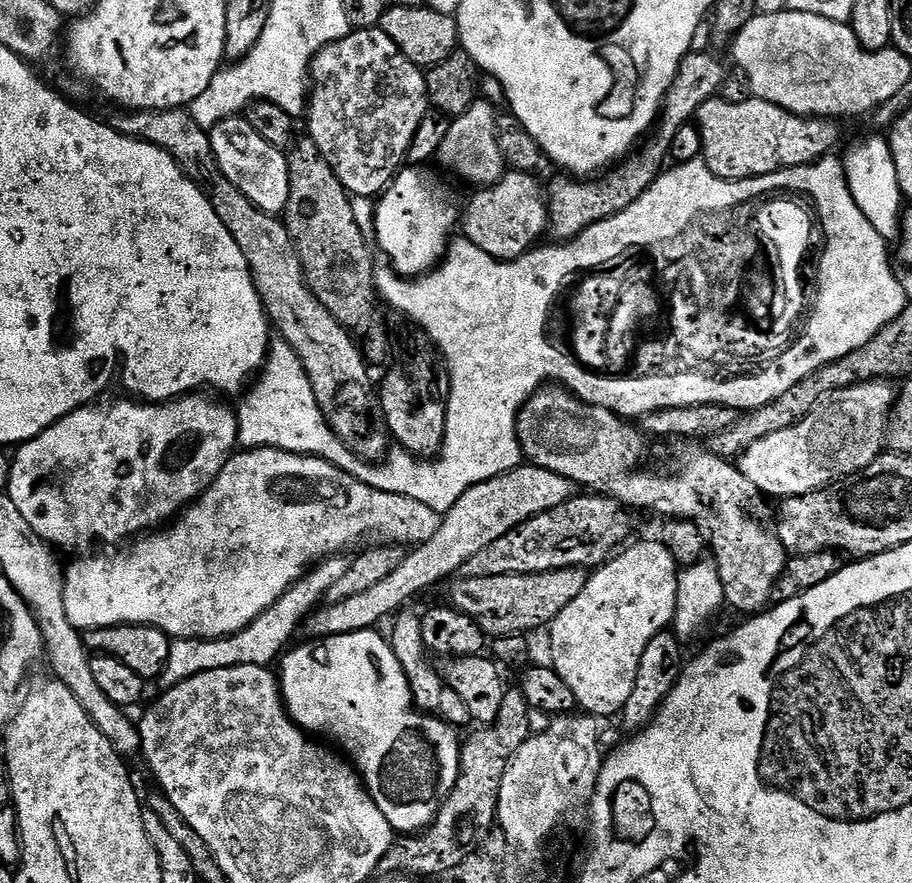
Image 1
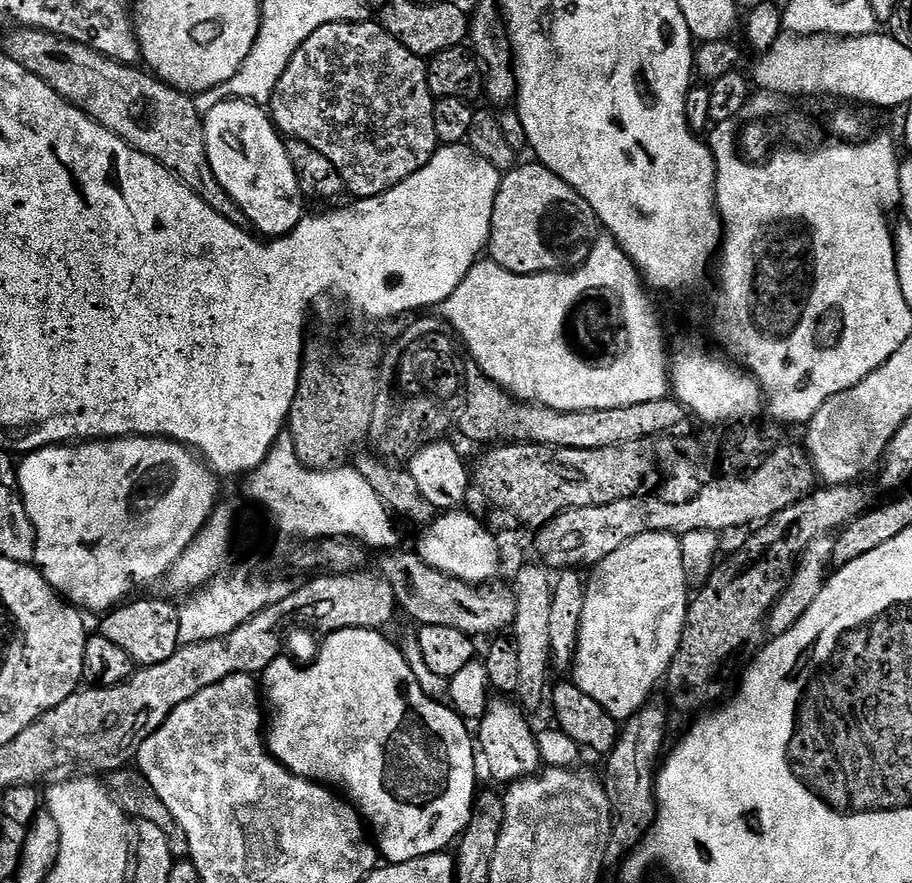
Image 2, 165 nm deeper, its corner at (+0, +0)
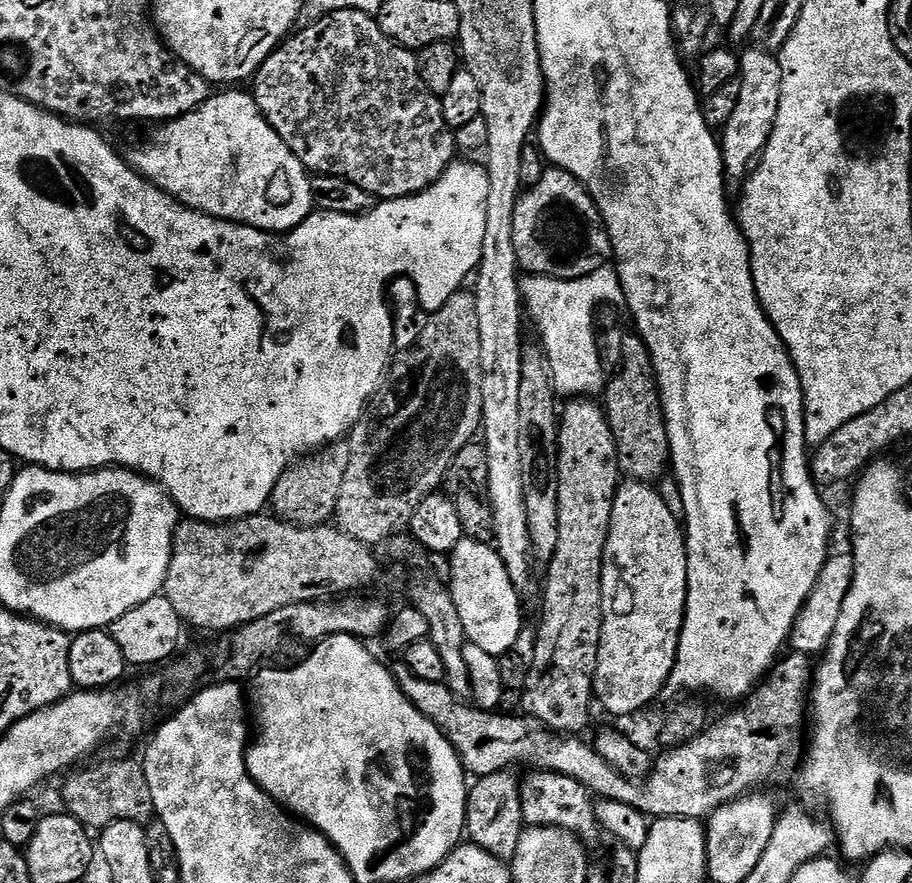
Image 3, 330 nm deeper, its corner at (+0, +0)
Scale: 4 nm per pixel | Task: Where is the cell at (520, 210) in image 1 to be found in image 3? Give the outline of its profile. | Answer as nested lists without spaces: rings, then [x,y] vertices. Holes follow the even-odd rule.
[[[545,167],[542,180],[523,193],[514,210],[514,250],[525,273],[577,280],[605,267],[613,255],[602,214],[584,183],[566,170]]]

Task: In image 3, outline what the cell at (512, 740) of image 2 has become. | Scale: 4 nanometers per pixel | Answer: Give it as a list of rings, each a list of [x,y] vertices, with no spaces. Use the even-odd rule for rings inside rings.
[[[532,770],[528,777],[523,777],[520,786],[520,801],[524,810],[524,823],[538,828],[565,828],[568,832],[574,832],[581,840],[591,842],[602,836],[602,829],[595,818],[594,797],[586,786],[582,786],[574,778],[564,776],[560,772],[547,770]]]

